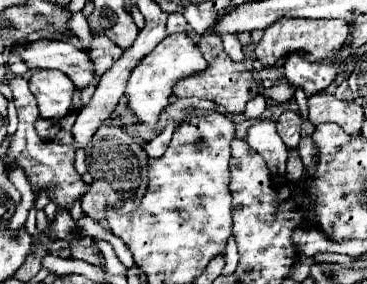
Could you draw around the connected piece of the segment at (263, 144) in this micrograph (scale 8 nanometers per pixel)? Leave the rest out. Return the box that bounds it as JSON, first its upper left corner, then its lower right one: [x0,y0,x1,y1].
[247,118,287,174]

